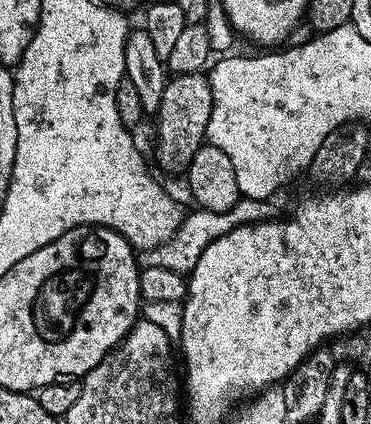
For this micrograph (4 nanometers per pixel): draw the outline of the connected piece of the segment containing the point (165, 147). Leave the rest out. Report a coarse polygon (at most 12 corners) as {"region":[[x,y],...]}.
{"region":[[204,72],[172,76],[156,120],[156,160],[183,173],[206,142]]}

